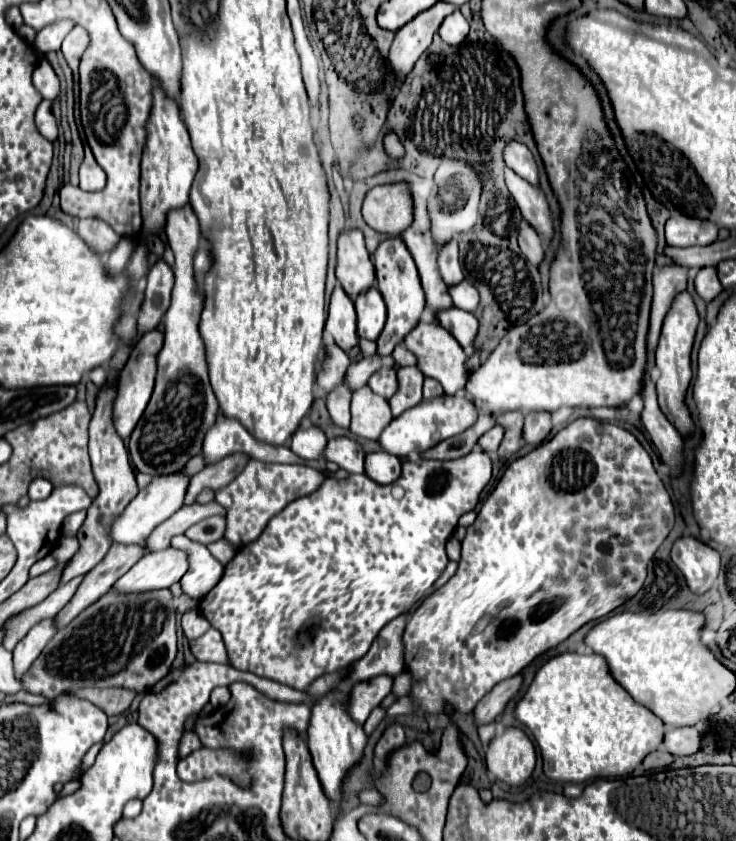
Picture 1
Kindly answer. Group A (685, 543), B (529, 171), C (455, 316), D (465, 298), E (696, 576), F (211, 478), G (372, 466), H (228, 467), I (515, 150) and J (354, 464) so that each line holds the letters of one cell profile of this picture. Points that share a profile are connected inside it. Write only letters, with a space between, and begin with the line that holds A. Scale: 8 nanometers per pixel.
A E
B I
C
D
F H
G
J

